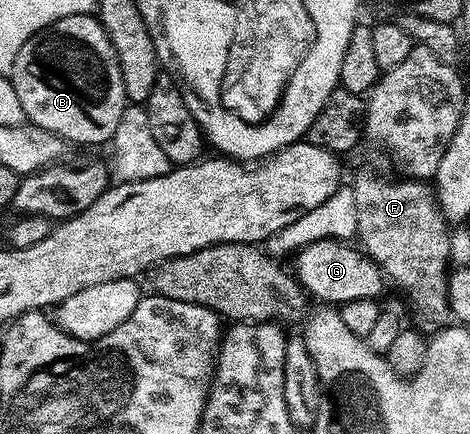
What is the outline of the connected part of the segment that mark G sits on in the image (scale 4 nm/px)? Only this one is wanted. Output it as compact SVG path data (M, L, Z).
M344 240L312 242L296 253L292 263L292 272L298 283L311 297L320 299L317 301L323 305L341 306L356 298L378 300L381 297L382 284L384 285L382 269L353 243Z

